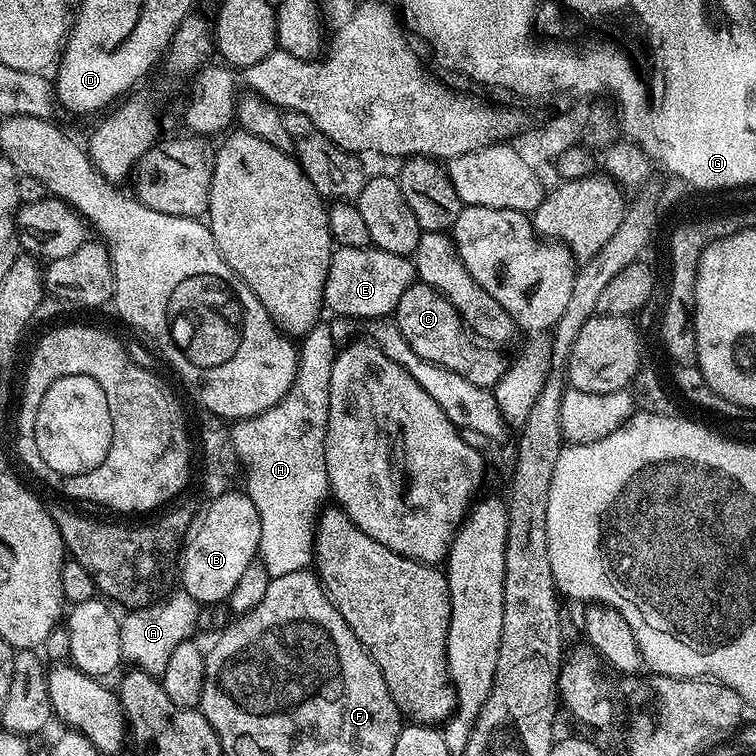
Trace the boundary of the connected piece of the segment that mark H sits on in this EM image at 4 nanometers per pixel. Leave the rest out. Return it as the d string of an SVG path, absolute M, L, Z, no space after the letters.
M320 321L301 339L296 378L287 393L264 412L235 421L230 428L236 458L246 462L246 472L248 468L246 495L254 502L260 519L258 558L269 577L303 572L314 560L316 526L324 499L330 496L326 430L330 375L337 351L331 323Z

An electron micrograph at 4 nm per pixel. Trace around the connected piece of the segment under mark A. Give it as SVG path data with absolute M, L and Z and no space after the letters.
M182 590L169 593L163 600L157 600L148 607L127 611L120 619L119 637L122 658L141 671L155 676L163 675L175 647L191 639L196 633L201 605Z

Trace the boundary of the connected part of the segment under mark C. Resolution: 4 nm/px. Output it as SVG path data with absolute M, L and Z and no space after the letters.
M413 282L406 294L398 298L394 323L398 326L402 338L406 338L410 350L418 354L418 358L428 360L446 370L454 370L454 374L462 374L462 378L474 382L474 386L489 390L495 388L508 368L509 361L504 360L503 354L500 353L503 351L499 347L489 346L473 338L452 303L443 294L435 292L425 284Z

